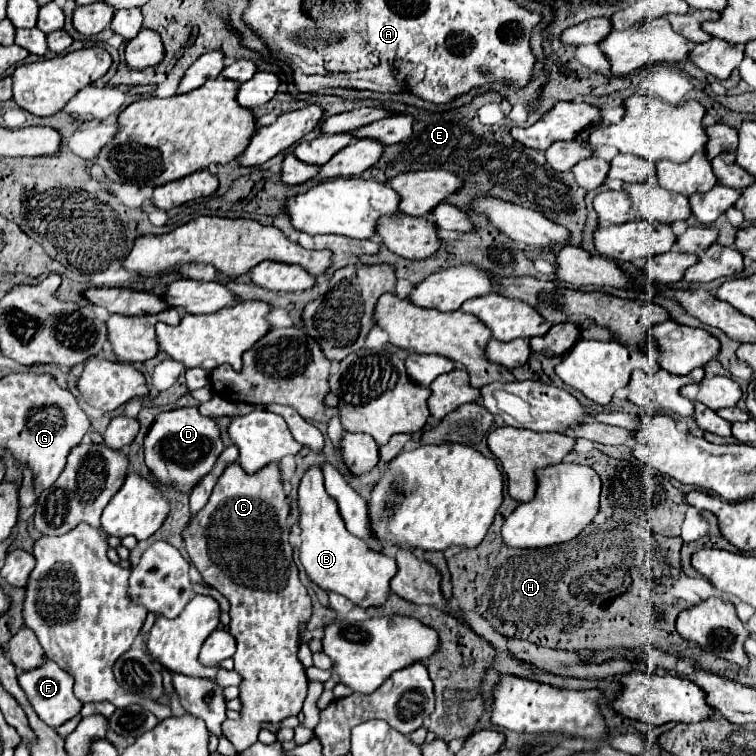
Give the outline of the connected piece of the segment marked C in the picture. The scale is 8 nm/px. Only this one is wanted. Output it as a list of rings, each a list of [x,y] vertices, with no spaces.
[[[232,463],[218,479],[210,495],[210,501],[202,507],[200,513],[192,515],[190,523],[182,531],[182,539],[190,555],[190,561],[200,571],[204,583],[218,589],[230,601],[230,633],[238,641],[238,649],[234,655],[234,671],[242,677],[242,683],[238,685],[238,699],[242,707],[240,719],[226,719],[222,723],[222,731],[238,753],[242,753],[258,741],[258,733],[264,729],[266,723],[268,731],[278,733],[280,723],[286,717],[298,715],[306,699],[308,677],[304,665],[298,659],[298,629],[302,623],[310,621],[312,603],[306,587],[298,579],[298,567],[292,559],[294,551],[290,545],[290,527],[286,523],[288,515],[290,505],[286,501],[278,463],[270,463],[256,475],[248,475],[238,463]]]

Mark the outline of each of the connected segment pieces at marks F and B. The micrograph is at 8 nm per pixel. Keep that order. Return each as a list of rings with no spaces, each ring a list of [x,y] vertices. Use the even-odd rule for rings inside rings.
[[[46,659],[42,667],[38,669],[32,669],[32,671],[26,671],[18,677],[18,683],[20,687],[24,689],[30,705],[34,707],[34,711],[38,713],[38,717],[48,725],[48,727],[60,727],[62,723],[66,723],[68,719],[76,717],[82,709],[82,703],[74,697],[72,693],[72,685],[74,685],[74,679],[62,671],[54,661]]]
[[[310,467],[298,489],[300,505],[300,527],[302,527],[302,545],[300,545],[300,563],[310,581],[314,581],[326,593],[338,593],[350,599],[354,605],[368,609],[380,607],[390,597],[390,579],[396,575],[398,567],[392,557],[370,551],[362,539],[356,539],[346,531],[344,521],[340,519],[338,505],[328,497],[324,489],[324,477],[320,467]]]

